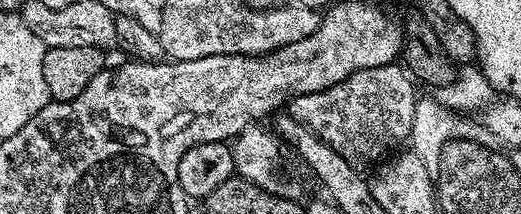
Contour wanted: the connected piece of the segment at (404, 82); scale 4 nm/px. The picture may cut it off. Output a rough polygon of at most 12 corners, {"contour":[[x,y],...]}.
{"contour":[[399,63],[291,99],[288,112],[365,168],[409,139]]}

